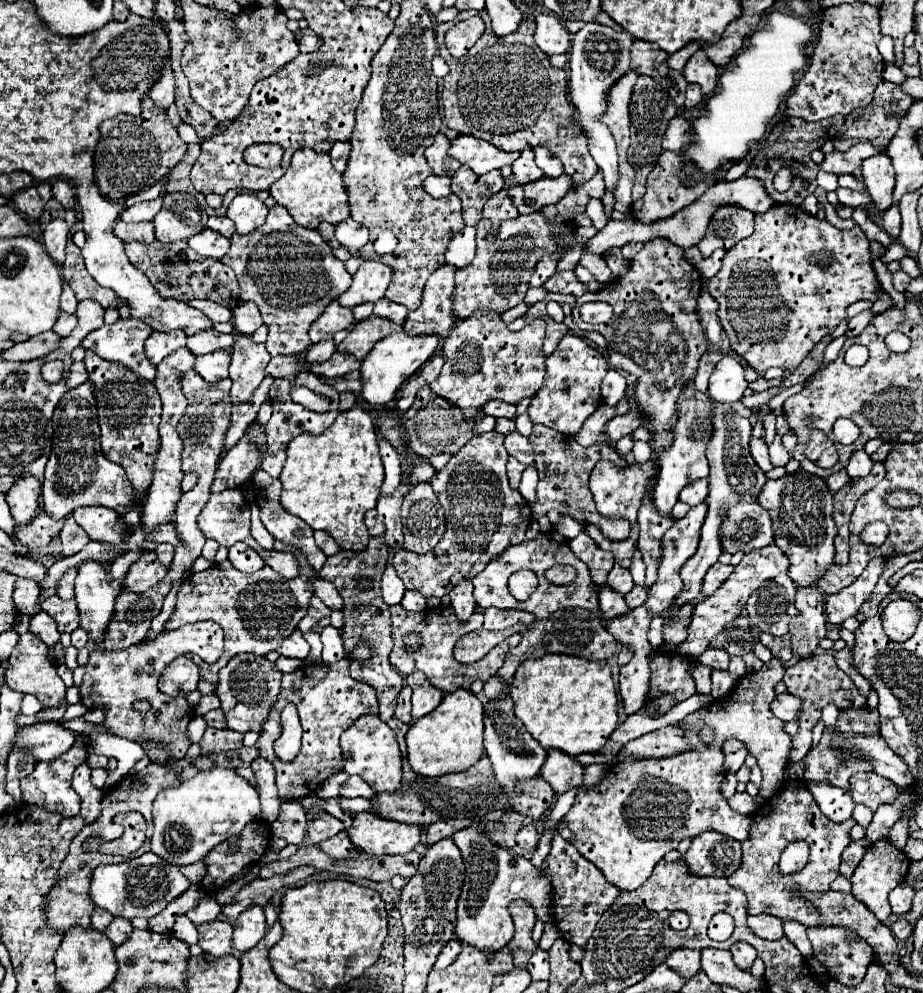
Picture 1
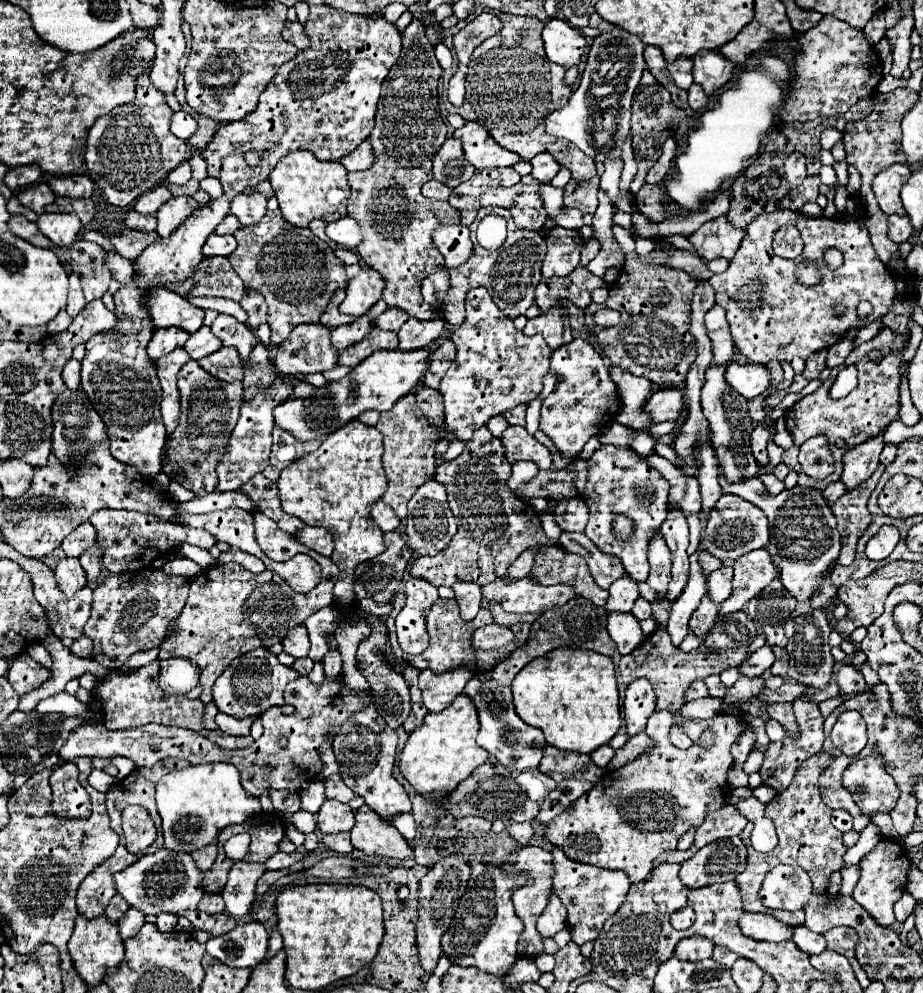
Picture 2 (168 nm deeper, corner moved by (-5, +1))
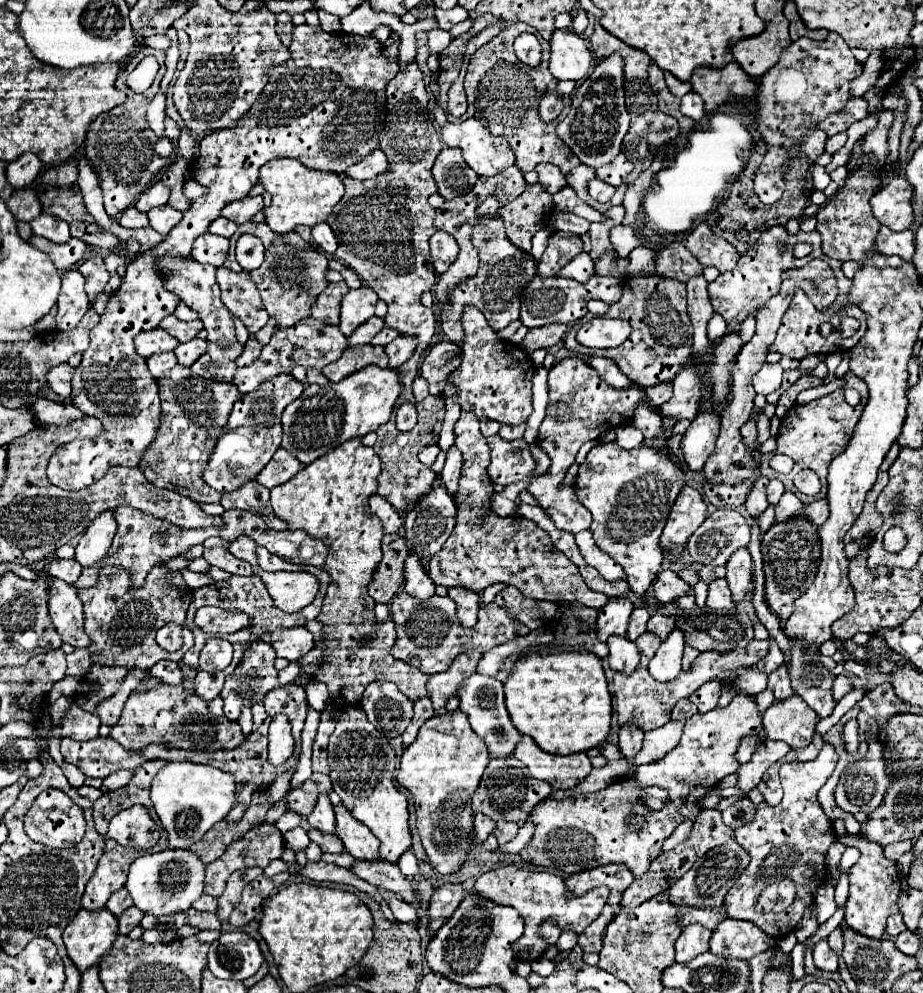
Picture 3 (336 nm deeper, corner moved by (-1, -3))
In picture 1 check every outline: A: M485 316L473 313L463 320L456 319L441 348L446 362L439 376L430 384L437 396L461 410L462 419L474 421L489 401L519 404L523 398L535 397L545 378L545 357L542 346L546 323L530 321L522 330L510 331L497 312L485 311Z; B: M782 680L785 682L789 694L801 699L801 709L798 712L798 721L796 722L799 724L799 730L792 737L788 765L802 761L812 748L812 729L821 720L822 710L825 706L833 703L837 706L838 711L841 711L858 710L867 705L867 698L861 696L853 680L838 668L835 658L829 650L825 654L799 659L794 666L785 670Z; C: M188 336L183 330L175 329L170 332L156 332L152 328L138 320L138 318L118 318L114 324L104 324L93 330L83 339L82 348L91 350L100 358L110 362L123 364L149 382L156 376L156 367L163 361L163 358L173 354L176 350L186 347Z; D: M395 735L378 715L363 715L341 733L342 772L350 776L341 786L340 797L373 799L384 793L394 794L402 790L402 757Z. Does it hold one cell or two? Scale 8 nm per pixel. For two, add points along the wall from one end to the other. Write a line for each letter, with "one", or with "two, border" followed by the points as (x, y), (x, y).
A: one
B: one
C: two, border (154, 331), (144, 341), (143, 351), (145, 357), (155, 367)
D: two, border (350, 775), (356, 774), (360, 776), (368, 784), (374, 796)

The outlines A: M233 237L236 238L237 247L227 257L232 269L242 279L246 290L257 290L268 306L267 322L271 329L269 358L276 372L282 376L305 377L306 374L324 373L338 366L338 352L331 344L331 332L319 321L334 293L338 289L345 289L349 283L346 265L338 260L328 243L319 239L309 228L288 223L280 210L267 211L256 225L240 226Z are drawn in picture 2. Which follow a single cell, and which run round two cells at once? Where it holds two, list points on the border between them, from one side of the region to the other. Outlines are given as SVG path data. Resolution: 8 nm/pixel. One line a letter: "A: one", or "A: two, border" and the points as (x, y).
A: two, border (318, 323), (303, 322), (298, 324), (280, 344), (271, 347)

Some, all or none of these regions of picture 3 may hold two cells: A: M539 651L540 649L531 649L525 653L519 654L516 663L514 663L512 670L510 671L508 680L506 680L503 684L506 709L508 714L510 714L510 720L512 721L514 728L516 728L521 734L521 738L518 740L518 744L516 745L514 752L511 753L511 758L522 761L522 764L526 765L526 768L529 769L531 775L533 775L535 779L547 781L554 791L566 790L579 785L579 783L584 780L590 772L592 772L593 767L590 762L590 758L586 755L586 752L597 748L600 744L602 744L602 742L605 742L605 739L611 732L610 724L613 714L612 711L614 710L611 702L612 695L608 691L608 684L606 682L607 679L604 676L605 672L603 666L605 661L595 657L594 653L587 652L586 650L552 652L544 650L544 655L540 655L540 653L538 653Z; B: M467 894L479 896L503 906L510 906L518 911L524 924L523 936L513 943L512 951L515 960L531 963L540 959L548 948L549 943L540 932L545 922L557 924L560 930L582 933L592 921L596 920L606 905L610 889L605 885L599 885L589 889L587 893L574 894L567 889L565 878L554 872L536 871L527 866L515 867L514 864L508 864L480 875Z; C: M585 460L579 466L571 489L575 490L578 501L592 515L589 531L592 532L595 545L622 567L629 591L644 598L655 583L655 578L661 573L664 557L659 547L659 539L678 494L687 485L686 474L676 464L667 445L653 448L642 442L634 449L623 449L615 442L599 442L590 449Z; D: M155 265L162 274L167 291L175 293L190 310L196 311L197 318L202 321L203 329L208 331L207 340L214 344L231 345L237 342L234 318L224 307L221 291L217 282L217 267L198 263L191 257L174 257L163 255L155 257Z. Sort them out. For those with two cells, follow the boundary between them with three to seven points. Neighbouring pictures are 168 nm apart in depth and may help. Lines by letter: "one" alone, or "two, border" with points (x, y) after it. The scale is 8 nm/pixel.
A: two, border (521, 735), (528, 735), (543, 750), (551, 754), (564, 755), (574, 752), (585, 752)
B: one
C: one
D: one

